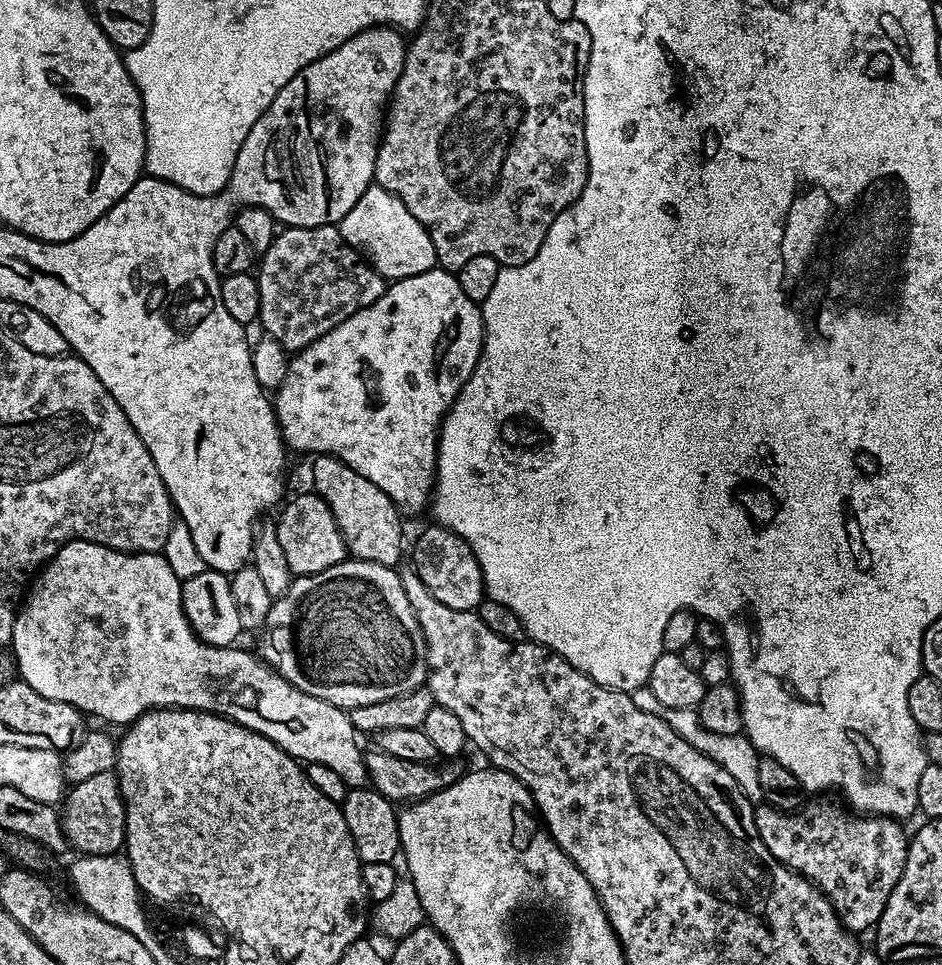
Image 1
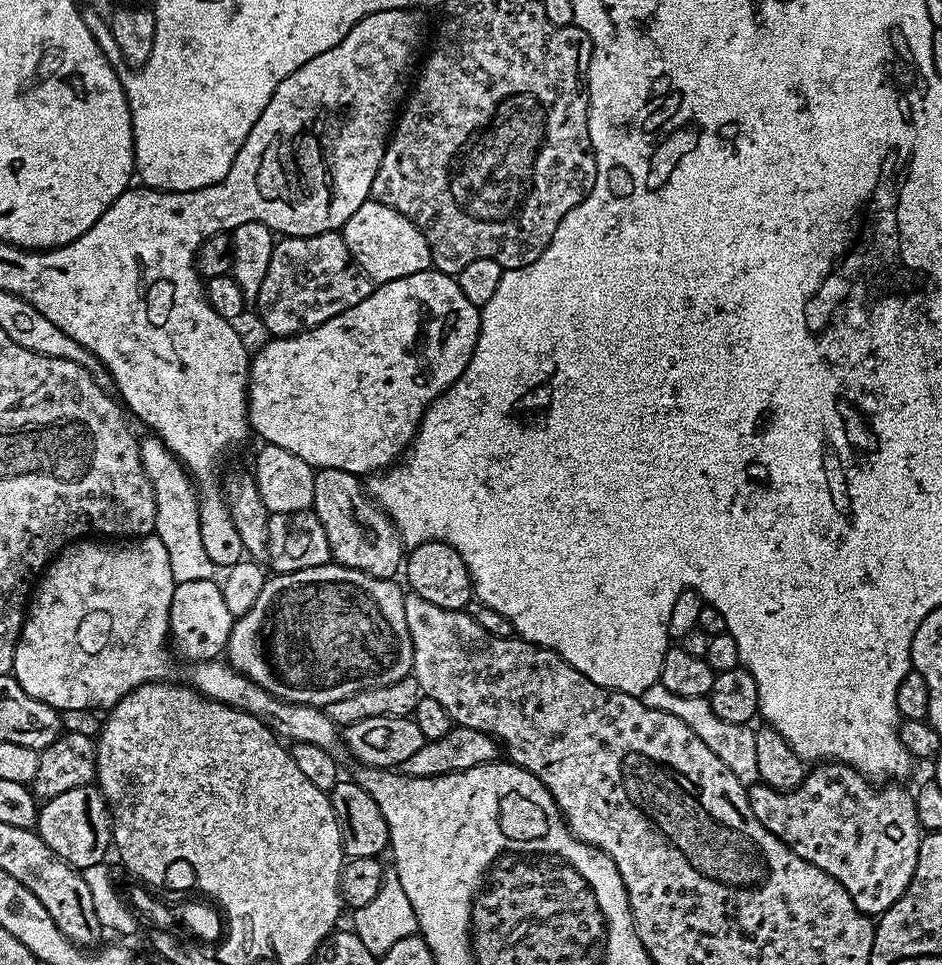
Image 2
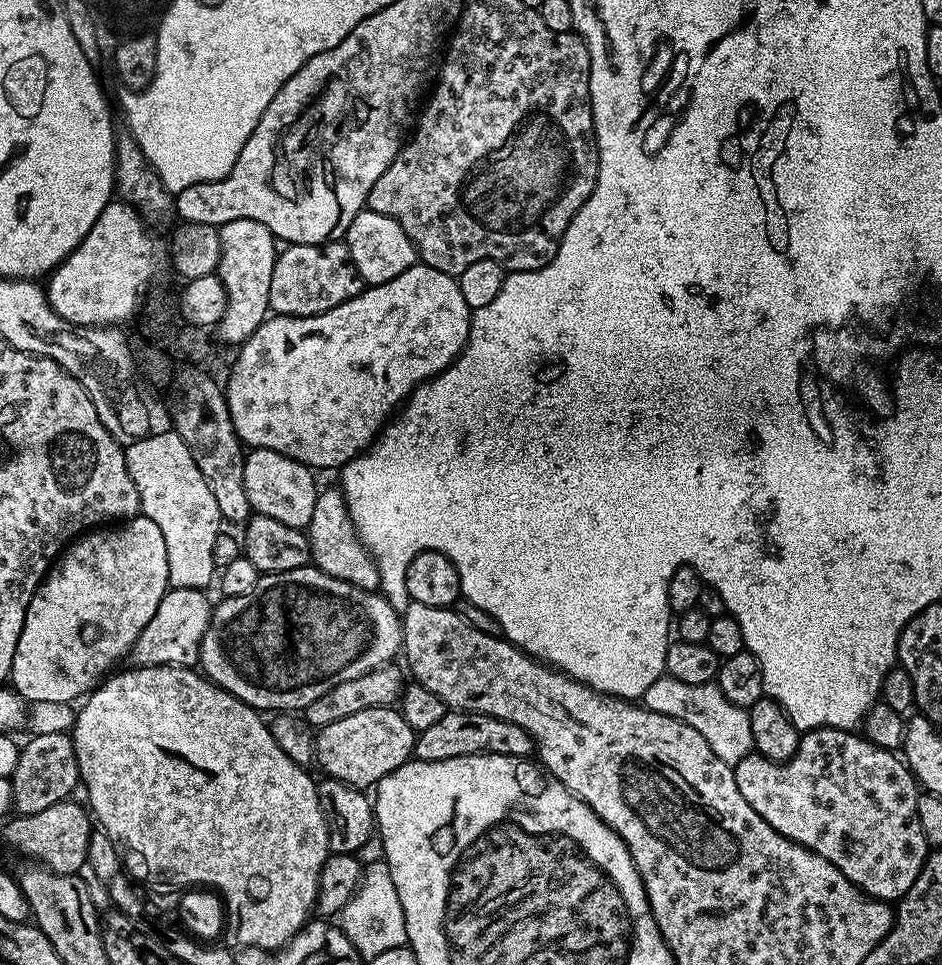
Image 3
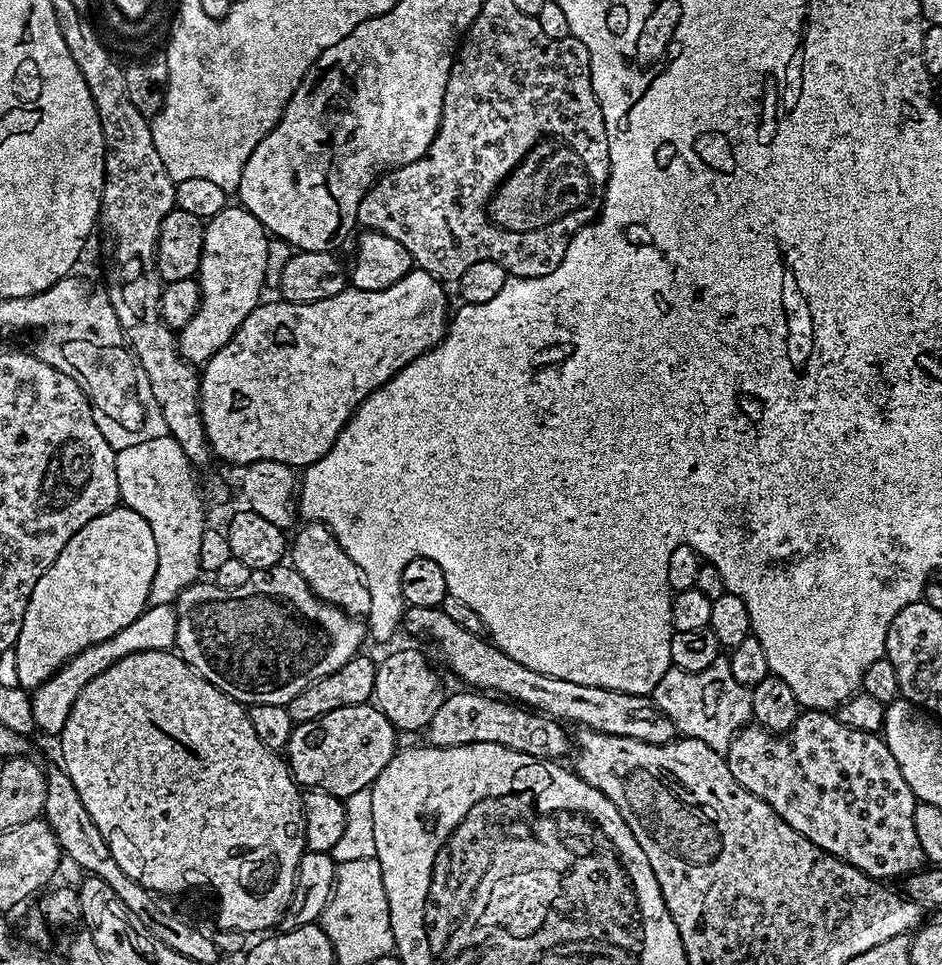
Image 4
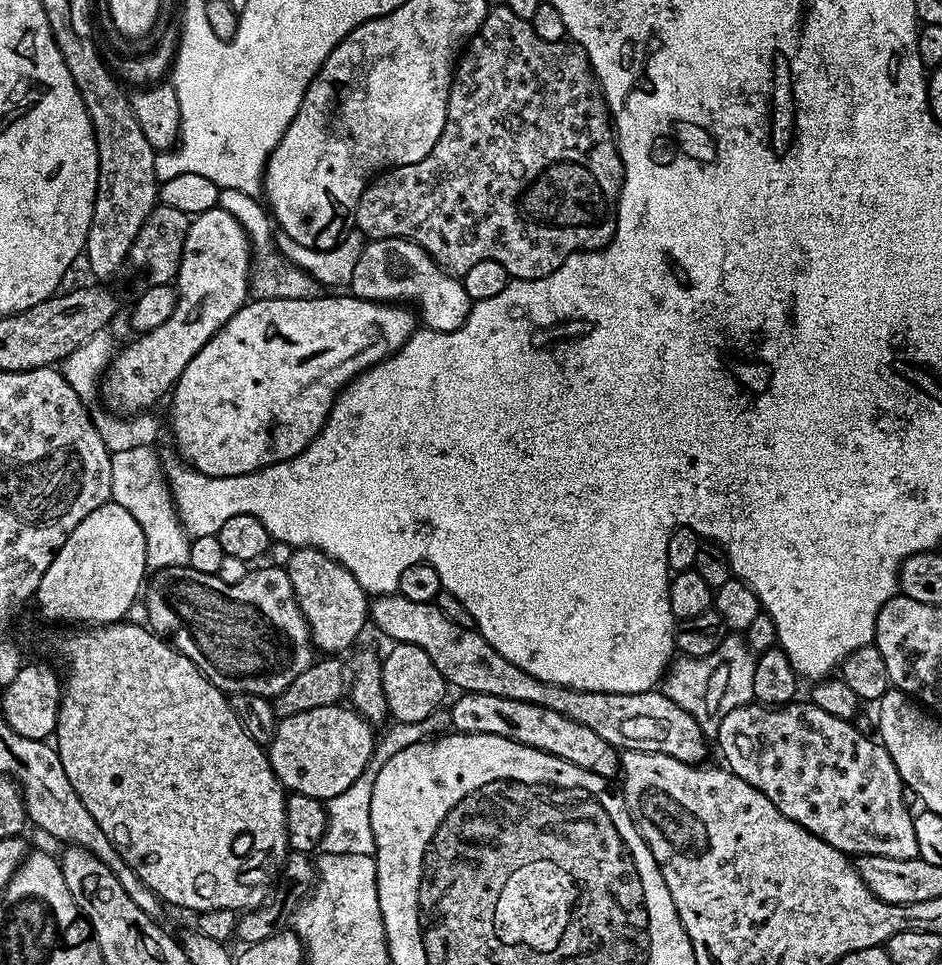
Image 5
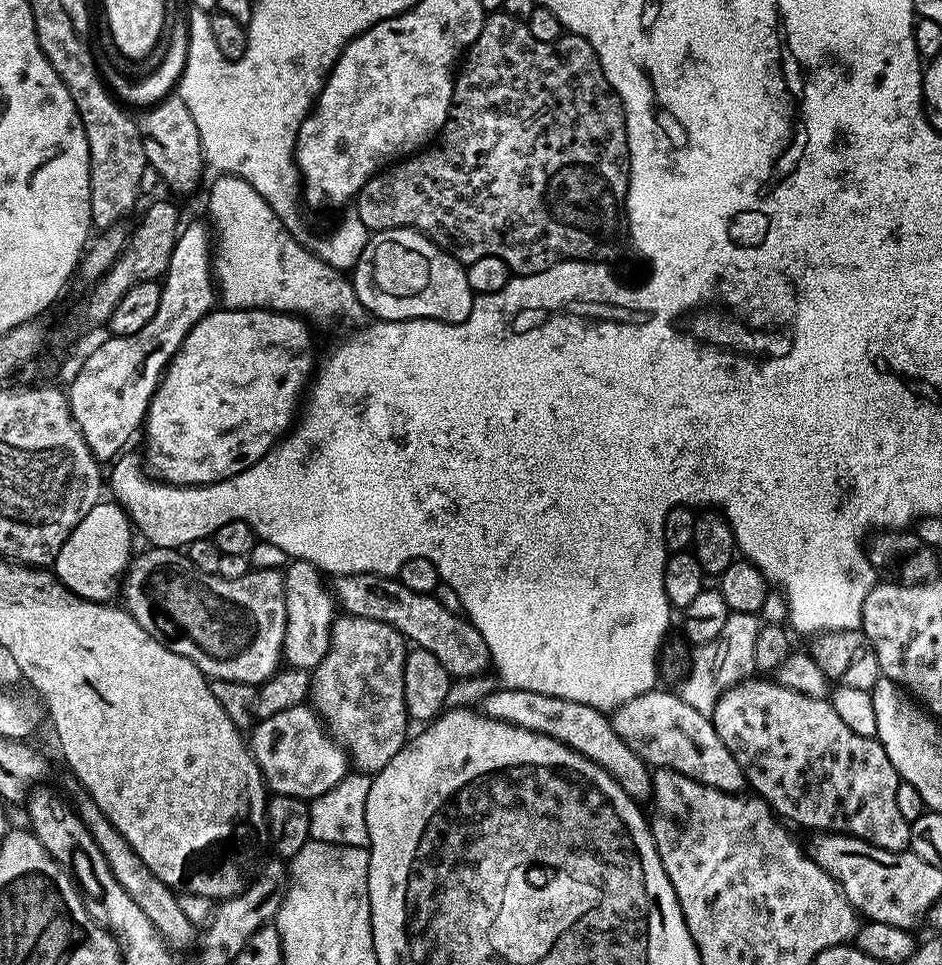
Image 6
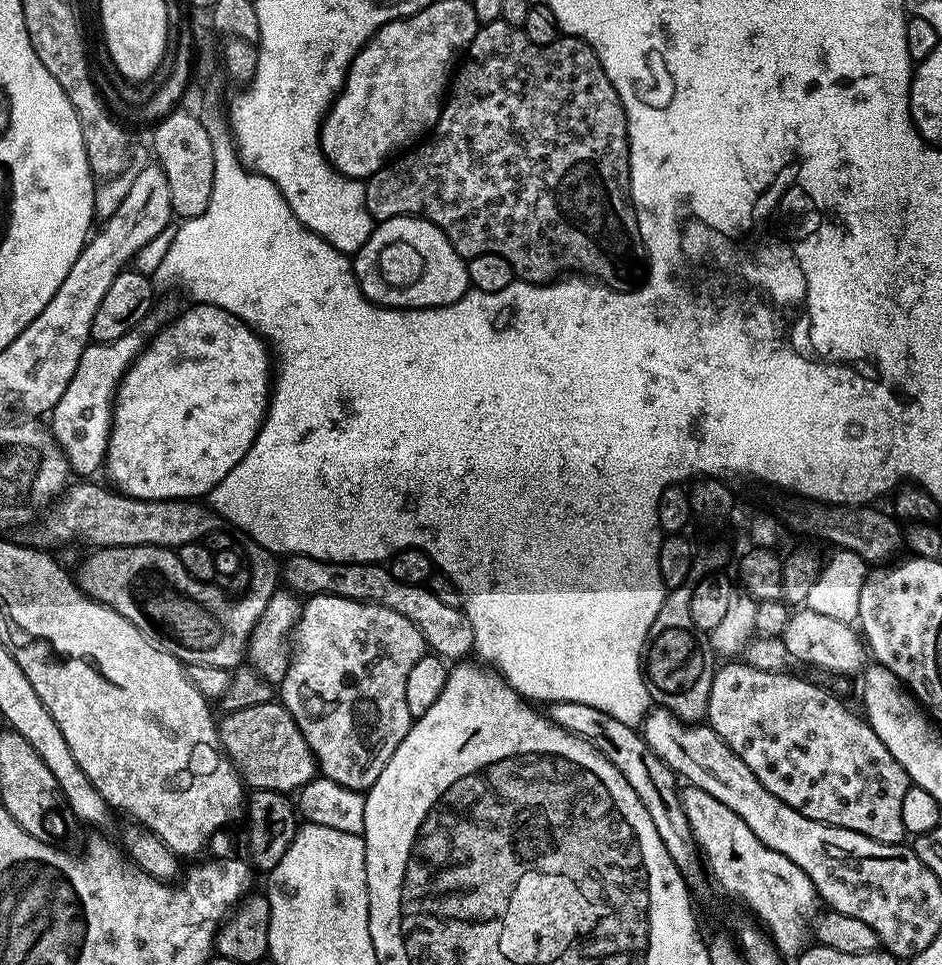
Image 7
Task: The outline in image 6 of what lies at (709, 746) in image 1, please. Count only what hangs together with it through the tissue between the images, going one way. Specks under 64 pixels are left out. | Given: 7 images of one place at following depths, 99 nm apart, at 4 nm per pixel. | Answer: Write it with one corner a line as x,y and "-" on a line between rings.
729,612
726,626
722,626
722,634
718,634
714,642
699,645
691,653
688,675
678,684
681,698
690,702
690,706
694,706
694,710
698,710
703,716
711,717
722,694
726,694
726,690
749,679
756,672
754,646
761,625
762,621
755,612

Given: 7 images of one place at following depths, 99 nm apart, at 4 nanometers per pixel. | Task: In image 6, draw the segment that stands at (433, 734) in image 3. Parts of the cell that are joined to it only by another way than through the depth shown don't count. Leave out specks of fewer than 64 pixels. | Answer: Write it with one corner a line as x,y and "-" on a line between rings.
498,688
484,699
482,712
489,720
501,720
515,728
524,728
527,732
537,732
562,742
590,762
602,766
602,770
606,770
622,786
622,790
626,790
631,800
644,802
652,795
653,773
649,765
638,753
630,750
622,738
618,738
611,719
599,708
566,698
538,694
534,690

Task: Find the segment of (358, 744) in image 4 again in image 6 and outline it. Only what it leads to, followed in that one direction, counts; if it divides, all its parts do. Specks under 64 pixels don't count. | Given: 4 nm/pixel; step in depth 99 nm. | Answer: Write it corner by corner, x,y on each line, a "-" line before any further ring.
307,703
257,719
250,732
250,747
265,785
277,796
293,796
311,802
342,782
350,772
348,753
324,727
316,709

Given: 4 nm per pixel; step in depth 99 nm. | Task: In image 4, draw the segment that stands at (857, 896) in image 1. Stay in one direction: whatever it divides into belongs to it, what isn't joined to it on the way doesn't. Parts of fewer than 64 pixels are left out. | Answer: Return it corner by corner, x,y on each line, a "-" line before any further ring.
804,710
801,711
788,732
773,734
759,726
741,728
738,735
732,739
731,746
728,747
726,759
730,766
730,774
734,774
734,778
743,788
750,790
750,794
766,801
789,826
798,830
798,834
802,834
810,842
814,842
814,846
818,846
824,852
829,852
831,856
837,856
850,866
862,870
867,876
881,882
892,882
895,876
907,878
912,873
921,871
925,859
922,854
922,846
918,846
918,834
914,831
914,810
918,801
916,795
910,790
906,778
902,778
902,770
898,770
898,762
894,762
894,754
890,754
888,744
877,733
863,732
862,730
854,730
850,726
842,726
842,722
828,710

